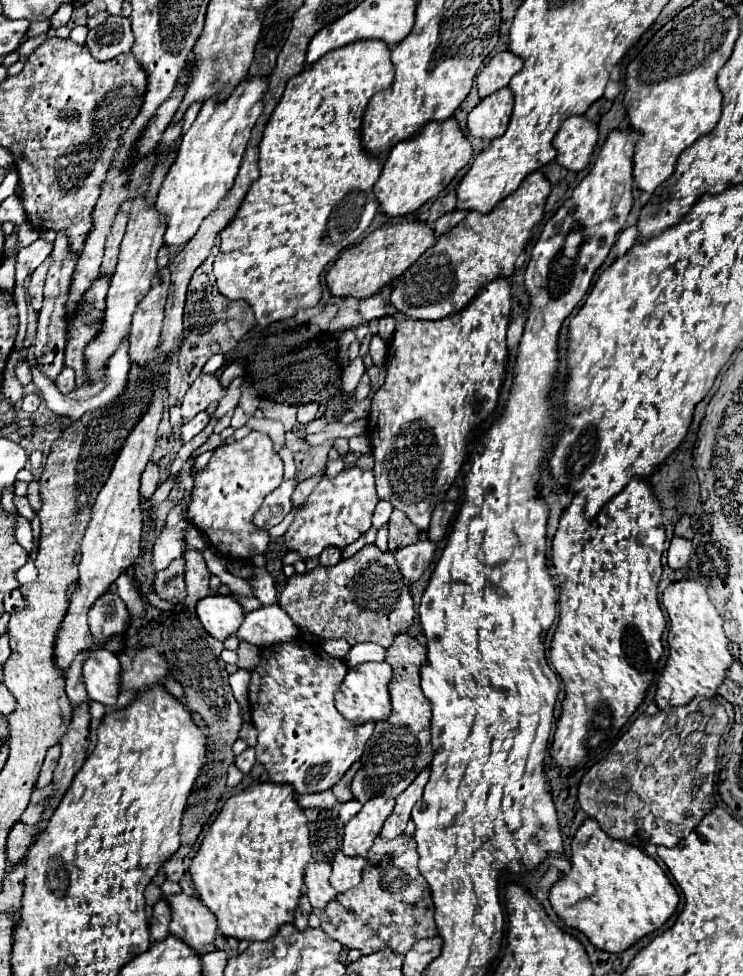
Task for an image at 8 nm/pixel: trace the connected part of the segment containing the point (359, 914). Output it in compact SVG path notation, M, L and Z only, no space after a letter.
M378 835L374 839L372 849L368 851L368 865L362 871L362 883L346 893L336 895L336 899L330 901L326 909L320 913L320 921L322 921L322 929L332 939L340 941L348 949L360 949L364 955L380 947L390 947L394 953L408 953L418 939L438 935L434 913L436 909L430 887L426 885L426 879L418 869L418 853L416 853L414 837L398 835L394 839L384 839Z

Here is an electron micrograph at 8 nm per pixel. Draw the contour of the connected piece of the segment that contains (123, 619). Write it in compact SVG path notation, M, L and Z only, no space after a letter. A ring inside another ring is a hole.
M116 593L100 595L88 609L90 631L96 639L106 639L116 633L124 633L130 623L126 603Z

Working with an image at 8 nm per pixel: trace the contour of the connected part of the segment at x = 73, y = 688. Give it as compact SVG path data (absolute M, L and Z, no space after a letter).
M80 653L72 661L70 669L66 671L66 695L68 695L68 699L70 699L72 705L80 705L82 701L88 699L88 693L86 693L84 681L82 681L82 661L84 661L84 657L86 655Z

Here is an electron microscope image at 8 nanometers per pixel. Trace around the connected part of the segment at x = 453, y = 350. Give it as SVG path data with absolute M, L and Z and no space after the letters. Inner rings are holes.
M496 277L494 281L490 281L488 285L484 285L478 295L474 297L474 301L470 301L470 305L466 305L460 313L456 313L456 317L450 317L450 319L442 319L442 321L420 321L420 319L408 319L408 317L402 317L398 323L396 323L396 331L394 331L394 337L392 341L388 343L388 361L386 361L386 381L384 385L374 393L372 397L372 407L370 407L370 417L368 417L368 439L372 443L372 455L376 459L374 463L374 477L376 477L376 493L378 493L378 499L384 499L384 501L390 501L394 509L402 509L408 519L420 529L420 531L426 531L426 525L430 523L430 513L434 509L434 505L438 501L444 499L444 493L448 491L448 487L454 483L466 455L468 455L468 445L472 441L472 433L474 429L494 411L496 403L498 403L498 391L500 391L500 385L502 385L502 377L504 377L504 363L506 363L506 355L508 355L508 349L506 349L506 327L510 323L510 281L506 277ZM422 329L426 331L434 331L434 329L442 329L442 335L422 335Z

